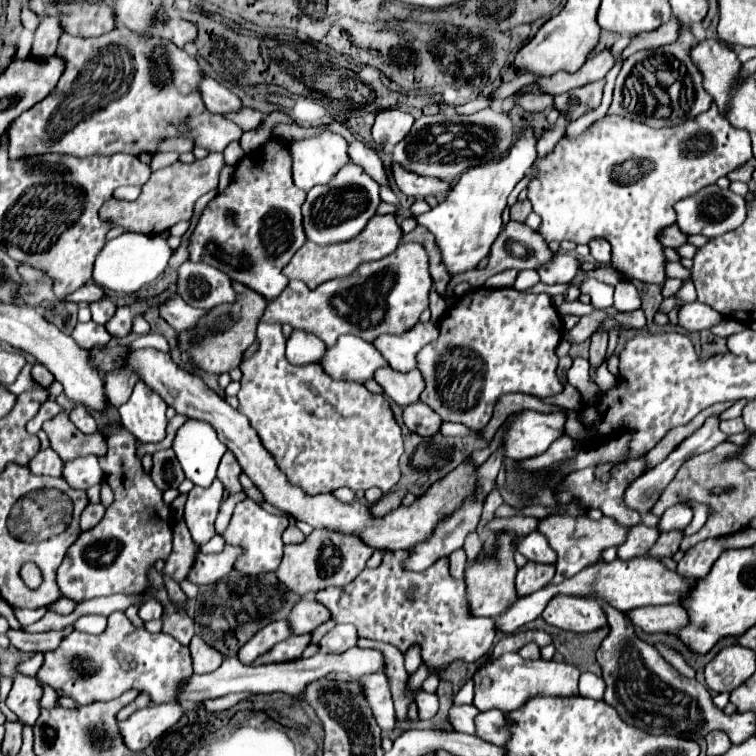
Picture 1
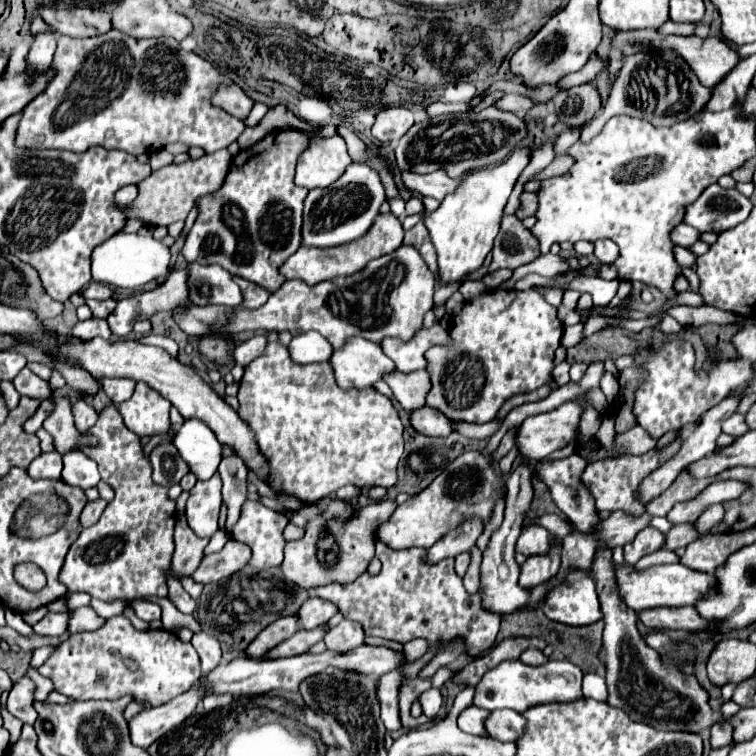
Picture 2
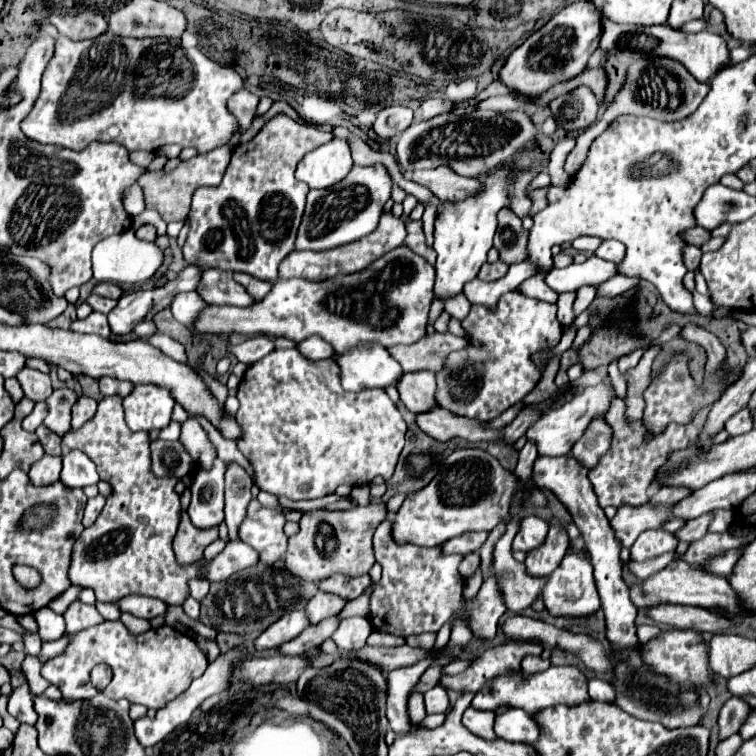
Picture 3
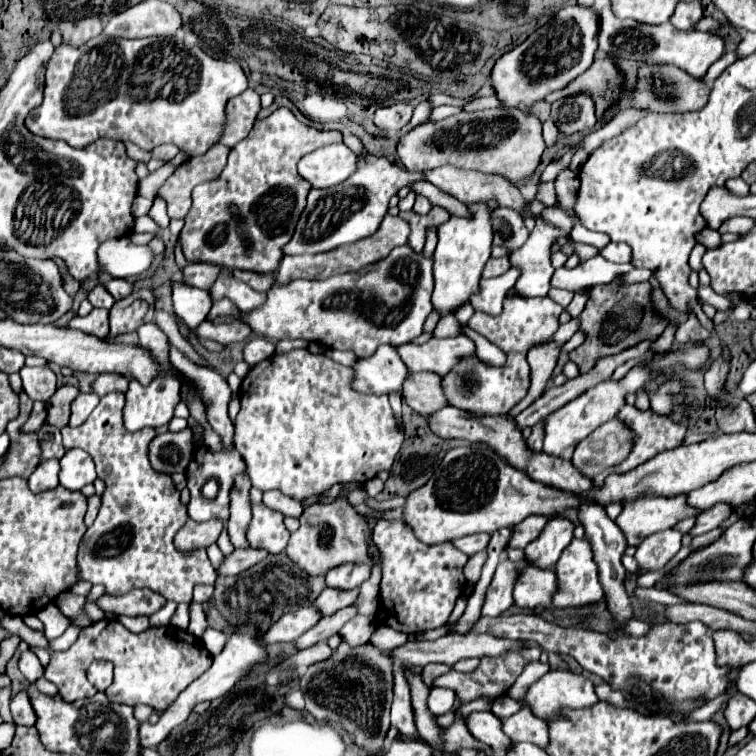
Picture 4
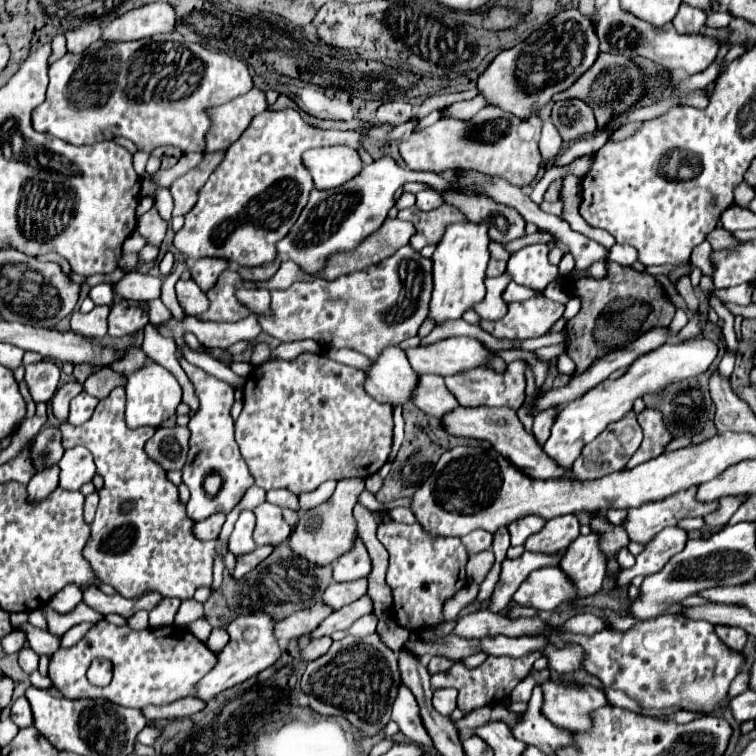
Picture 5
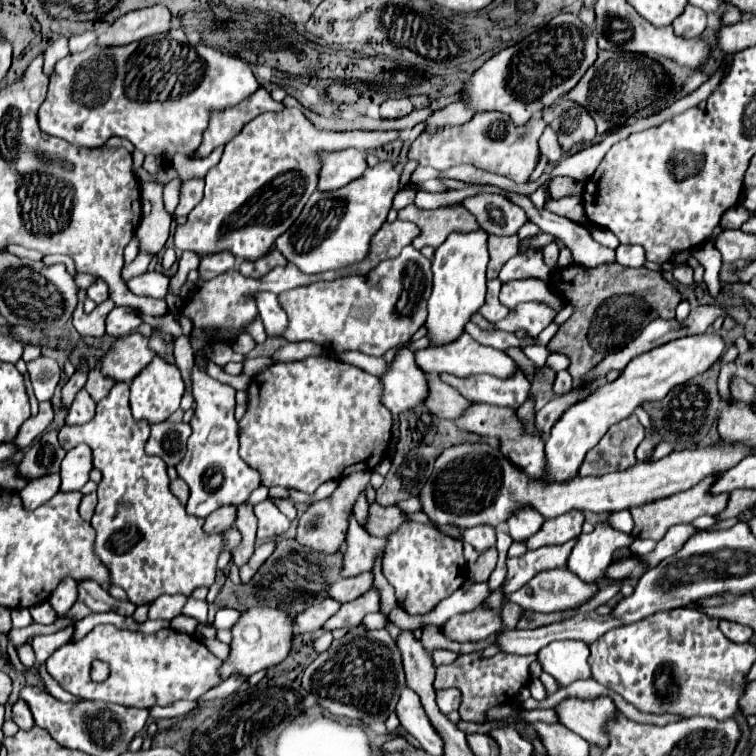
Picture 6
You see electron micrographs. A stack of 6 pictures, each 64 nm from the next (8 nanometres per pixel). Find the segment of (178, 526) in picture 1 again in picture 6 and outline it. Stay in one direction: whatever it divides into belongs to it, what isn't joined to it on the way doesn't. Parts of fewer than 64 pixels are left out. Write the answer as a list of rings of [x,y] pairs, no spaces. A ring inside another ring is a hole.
[[[218,508],[216,512],[212,512],[206,522],[204,522],[204,532],[206,534],[216,534],[222,532],[224,528],[232,526],[236,520],[236,508]]]

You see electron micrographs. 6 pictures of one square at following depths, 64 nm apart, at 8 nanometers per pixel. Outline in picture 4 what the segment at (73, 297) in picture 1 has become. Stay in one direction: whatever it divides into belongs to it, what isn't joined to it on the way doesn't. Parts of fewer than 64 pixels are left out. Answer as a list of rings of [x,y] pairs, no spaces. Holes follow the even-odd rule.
[[[110,280],[110,282],[102,284],[102,286],[114,296],[114,300],[122,300],[124,296],[132,294],[132,290],[134,290],[134,286],[130,282],[126,282],[126,280]]]

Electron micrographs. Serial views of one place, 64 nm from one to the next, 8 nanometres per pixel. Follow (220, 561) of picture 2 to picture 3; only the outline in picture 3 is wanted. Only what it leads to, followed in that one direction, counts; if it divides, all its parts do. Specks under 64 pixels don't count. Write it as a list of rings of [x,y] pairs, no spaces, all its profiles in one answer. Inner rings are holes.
[[[230,540],[218,556],[206,560],[206,564],[200,570],[200,576],[208,582],[220,582],[254,564],[256,564],[256,550],[248,548],[248,544],[244,544],[242,540]]]

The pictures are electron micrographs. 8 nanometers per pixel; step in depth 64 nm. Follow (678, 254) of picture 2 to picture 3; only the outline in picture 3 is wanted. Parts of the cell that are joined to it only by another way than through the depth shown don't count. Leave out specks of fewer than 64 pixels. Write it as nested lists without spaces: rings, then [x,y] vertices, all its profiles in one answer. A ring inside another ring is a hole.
[[[684,246],[684,248],[682,248],[684,266],[686,266],[688,270],[692,270],[692,272],[698,268],[698,264],[700,264],[700,256],[702,256],[702,252],[700,252],[698,246]]]

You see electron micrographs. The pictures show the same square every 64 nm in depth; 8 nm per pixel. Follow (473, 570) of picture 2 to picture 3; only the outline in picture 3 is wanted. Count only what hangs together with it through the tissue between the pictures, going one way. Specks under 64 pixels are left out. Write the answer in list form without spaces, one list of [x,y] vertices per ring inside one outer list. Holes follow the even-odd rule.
[[[480,567],[477,568],[475,573],[465,579],[463,594],[466,598],[472,599],[478,593],[484,579]]]

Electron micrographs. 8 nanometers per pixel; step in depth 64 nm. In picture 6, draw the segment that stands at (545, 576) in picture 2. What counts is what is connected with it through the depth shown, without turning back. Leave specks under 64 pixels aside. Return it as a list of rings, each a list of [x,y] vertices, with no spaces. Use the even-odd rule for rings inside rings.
[[[568,512],[564,516],[546,520],[540,528],[540,532],[536,532],[534,536],[530,536],[526,540],[526,548],[528,550],[536,550],[542,546],[552,546],[552,544],[564,544],[576,536],[580,536],[584,524],[584,516],[582,512]]]

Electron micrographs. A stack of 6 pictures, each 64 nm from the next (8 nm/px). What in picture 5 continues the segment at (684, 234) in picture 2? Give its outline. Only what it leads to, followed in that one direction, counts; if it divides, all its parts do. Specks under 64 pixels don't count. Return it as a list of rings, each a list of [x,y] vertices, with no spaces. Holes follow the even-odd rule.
[[[714,228],[708,236],[706,236],[706,240],[710,242],[710,246],[712,246],[712,250],[720,250],[720,248],[734,248],[736,246],[736,238],[730,234],[730,232],[726,232],[724,228]]]

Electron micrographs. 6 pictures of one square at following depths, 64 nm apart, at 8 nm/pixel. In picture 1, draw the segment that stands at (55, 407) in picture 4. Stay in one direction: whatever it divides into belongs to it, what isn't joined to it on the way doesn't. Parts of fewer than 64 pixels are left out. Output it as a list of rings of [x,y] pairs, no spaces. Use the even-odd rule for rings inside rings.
[[[62,412],[60,416],[54,416],[52,420],[44,422],[42,428],[48,434],[48,440],[52,444],[52,450],[58,452],[62,462],[74,460],[78,456],[104,456],[106,454],[106,442],[102,434],[82,434],[70,420],[68,414]]]

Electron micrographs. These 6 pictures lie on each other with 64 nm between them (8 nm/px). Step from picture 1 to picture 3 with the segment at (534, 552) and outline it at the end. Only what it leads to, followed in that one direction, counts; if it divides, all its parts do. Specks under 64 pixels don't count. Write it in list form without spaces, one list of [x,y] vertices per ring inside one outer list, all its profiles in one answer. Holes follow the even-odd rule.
[[[526,516],[520,524],[520,532],[514,538],[514,550],[522,550],[522,552],[530,552],[538,546],[544,544],[544,538],[548,534],[548,524],[546,520],[538,518],[538,516]]]

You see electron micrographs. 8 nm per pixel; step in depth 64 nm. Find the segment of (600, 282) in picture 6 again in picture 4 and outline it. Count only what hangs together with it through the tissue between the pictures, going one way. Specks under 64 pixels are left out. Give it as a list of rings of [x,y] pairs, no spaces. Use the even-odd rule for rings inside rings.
[[[618,280],[606,286],[590,288],[590,300],[582,312],[582,330],[586,332],[586,342],[570,352],[570,360],[578,364],[580,372],[590,372],[598,358],[614,356],[626,348],[640,344],[640,340],[656,340],[666,326],[666,320],[658,318],[652,310],[650,300],[650,284],[632,284],[632,286],[618,286]]]

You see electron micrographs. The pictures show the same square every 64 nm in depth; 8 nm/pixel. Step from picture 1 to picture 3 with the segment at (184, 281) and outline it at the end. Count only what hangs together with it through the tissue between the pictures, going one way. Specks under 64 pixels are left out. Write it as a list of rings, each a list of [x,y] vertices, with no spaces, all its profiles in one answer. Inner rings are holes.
[[[220,268],[202,270],[196,292],[206,304],[230,304],[230,306],[250,306],[254,300],[248,296],[242,284],[234,282],[232,272]]]

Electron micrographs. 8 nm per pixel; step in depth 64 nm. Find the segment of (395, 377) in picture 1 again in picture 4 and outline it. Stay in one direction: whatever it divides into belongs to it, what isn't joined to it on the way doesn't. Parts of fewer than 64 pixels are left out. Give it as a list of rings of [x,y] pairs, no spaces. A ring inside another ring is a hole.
[[[432,372],[410,374],[402,386],[402,398],[416,414],[428,416],[428,414],[432,414],[448,404],[444,400],[440,380],[442,378],[432,374]]]

